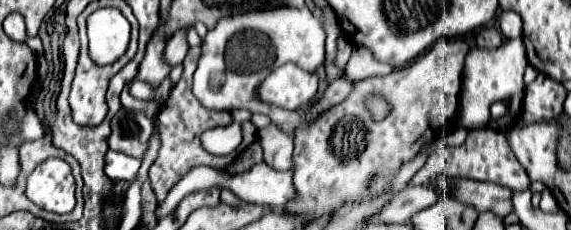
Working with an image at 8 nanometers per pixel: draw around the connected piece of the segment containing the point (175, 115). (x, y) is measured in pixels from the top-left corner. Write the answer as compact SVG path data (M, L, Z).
M190 47L188 55L184 59L184 75L182 79L174 85L174 89L170 91L168 101L162 105L158 119L160 119L160 137L162 137L162 147L158 151L158 159L154 161L154 165L150 167L150 181L152 181L152 189L156 193L158 203L166 197L166 193L170 191L170 187L180 181L190 169L198 167L198 165L210 165L216 169L228 169L228 165L236 159L236 155L224 155L224 157L216 157L210 155L202 149L200 145L200 135L210 129L210 127L220 127L220 125L230 125L232 123L232 115L230 111L214 111L214 109L206 109L204 105L200 105L200 101L196 101L192 93L193 75L198 65L198 57L200 57L200 47Z

